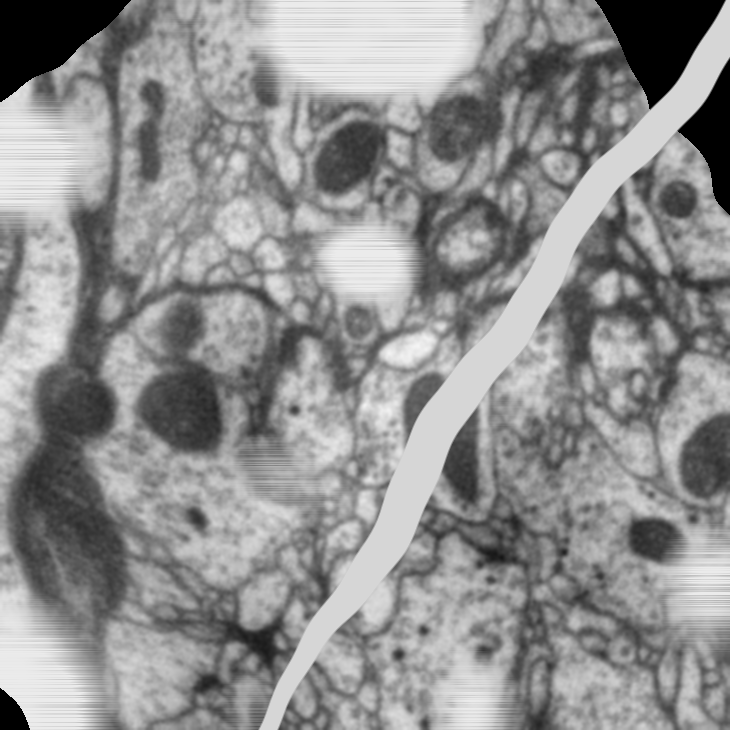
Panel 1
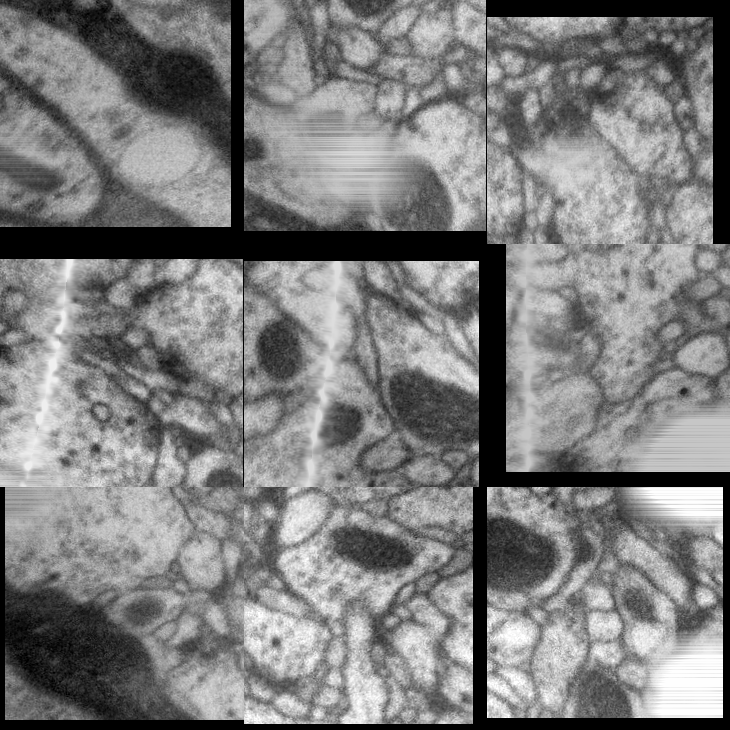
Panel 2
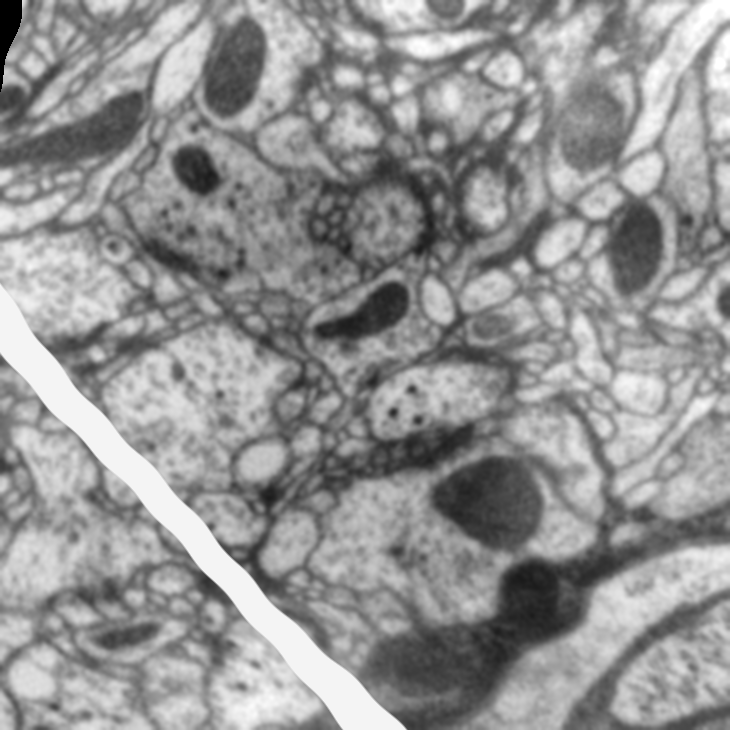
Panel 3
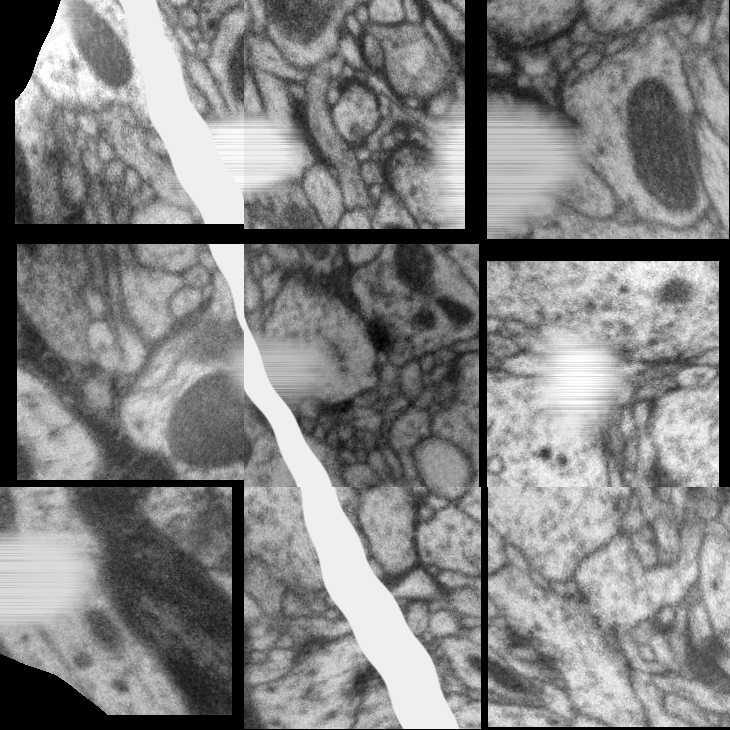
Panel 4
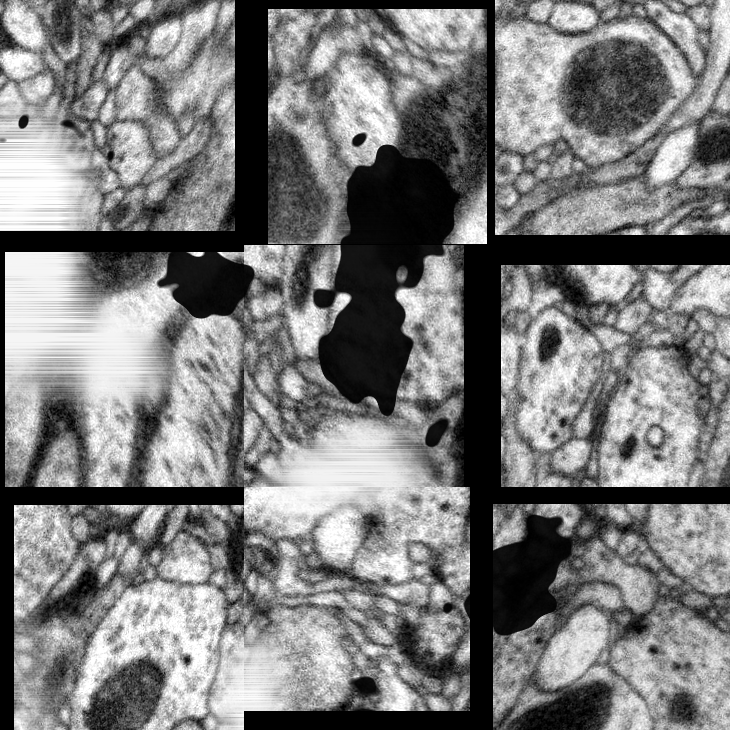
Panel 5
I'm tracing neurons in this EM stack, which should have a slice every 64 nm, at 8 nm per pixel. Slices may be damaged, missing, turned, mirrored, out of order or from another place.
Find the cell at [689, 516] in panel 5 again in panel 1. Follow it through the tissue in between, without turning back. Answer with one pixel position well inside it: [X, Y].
[599, 721]

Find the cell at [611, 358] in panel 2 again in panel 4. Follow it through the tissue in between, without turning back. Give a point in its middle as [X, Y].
[578, 645]

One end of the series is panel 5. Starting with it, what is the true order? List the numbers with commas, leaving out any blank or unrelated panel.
5, 4, 3, 1, 2

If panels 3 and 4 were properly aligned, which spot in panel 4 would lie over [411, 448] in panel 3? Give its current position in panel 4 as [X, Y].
[303, 401]

